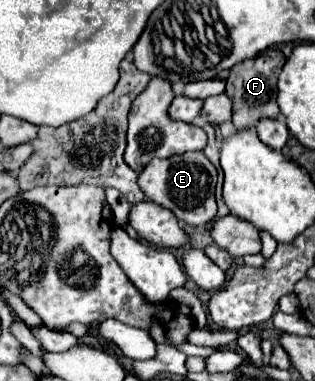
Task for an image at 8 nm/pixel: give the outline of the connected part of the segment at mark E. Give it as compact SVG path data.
M184 152L172 158L154 158L138 176L138 186L148 200L174 212L174 216L190 226L202 226L216 218L216 168L204 152Z

